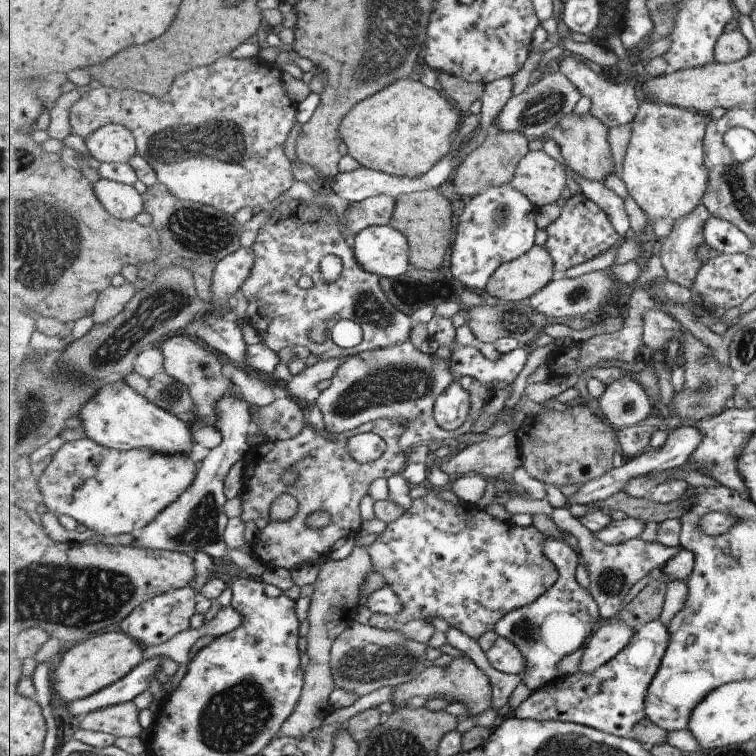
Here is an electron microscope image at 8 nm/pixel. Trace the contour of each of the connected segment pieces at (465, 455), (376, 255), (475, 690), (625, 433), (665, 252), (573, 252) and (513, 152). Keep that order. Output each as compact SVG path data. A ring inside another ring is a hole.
M515 430L466 447L451 460L439 464L439 469L447 475L476 472L489 480L499 475L512 476L519 467L525 469L525 462Z
M372 225L359 232L352 242L357 262L377 276L401 276L411 268L411 244L401 230L392 225Z
M454 659L454 663L449 668L444 669L431 666L416 679L407 681L405 684L401 683L397 685L392 692L392 698L389 702L393 700L399 706L403 705L404 702L409 702L415 696L421 696L427 699L443 697L452 701L462 700L462 703L468 707L470 715L463 716L459 720L462 720L464 717L474 720L476 715L485 712L487 708L491 708L491 696L493 696L493 692L491 692L489 678L475 666L475 662Z
M657 413L652 415L651 418L643 420L636 426L631 426L618 431L618 442L620 446L620 452L623 454L626 460L637 458L639 454L651 450L649 445L649 437L651 432L659 430L659 417Z
M704 203L689 216L677 220L672 234L661 241L660 260L669 280L692 289L702 266L699 246L706 242L705 230L713 214Z
M574 194L561 203L560 217L546 230L547 240L544 247L554 259L557 275L567 272L569 268L581 266L589 260L603 255L609 248L618 246L622 237L611 224L607 212L593 200L583 194Z
M491 132L478 148L470 152L460 161L453 180L456 192L465 197L467 202L473 196L481 194L489 186L504 186L512 183L519 162L531 151L529 139L521 133Z

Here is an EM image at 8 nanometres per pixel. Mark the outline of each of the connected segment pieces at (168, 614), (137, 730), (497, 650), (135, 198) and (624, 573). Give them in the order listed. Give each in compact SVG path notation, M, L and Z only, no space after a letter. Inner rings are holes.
M191 586L179 590L167 592L147 602L143 602L139 608L135 608L120 626L122 632L141 642L146 648L163 645L167 640L175 638L179 632L185 632L189 628L189 620L196 614L195 606L199 602L201 592L193 592Z
M128 701L87 714L79 727L113 734L116 738L139 737L144 730L139 724L139 714L141 712L135 706L135 702Z
M498 637L493 646L486 652L486 656L493 668L505 674L521 674L526 670L527 657L511 640Z
M100 178L94 184L104 208L119 219L135 219L144 212L143 195L132 185Z
M553 508L550 518L554 520L560 532L568 531L569 535L577 538L576 546L580 550L583 562L590 575L590 590L593 598L599 604L603 619L613 619L619 616L625 607L623 598L639 580L651 574L657 567L663 567L667 560L682 550L682 546L666 547L657 542L645 542L641 538L631 540L626 544L605 544L587 526L581 525L581 520L569 512L569 508Z

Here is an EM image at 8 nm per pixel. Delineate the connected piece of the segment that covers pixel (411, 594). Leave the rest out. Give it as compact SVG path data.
M429 486L427 489L430 489L427 496L414 500L413 508L389 523L384 533L370 545L372 567L385 574L387 584L403 602L403 614L397 616L399 624L421 618L443 618L448 625L477 641L485 632L495 631L497 622L505 614L531 605L545 594L558 572L545 556L544 536L535 526L521 528L510 521L501 522L485 509L480 510L462 501L445 503L439 496L440 489Z

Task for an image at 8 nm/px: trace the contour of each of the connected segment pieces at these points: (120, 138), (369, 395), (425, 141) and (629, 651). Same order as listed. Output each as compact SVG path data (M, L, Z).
M119 123L102 126L83 141L87 154L101 163L127 164L138 153L132 130Z
M409 341L400 346L368 351L366 354L347 358L338 367L330 382L329 388L321 391L314 403L322 413L329 432L353 433L359 426L369 422L408 417L409 427L401 433L397 441L401 451L408 451L413 446L419 446L420 442L431 440L453 442L463 436L463 432L470 431L472 424L474 425L476 418L482 413L483 406L489 402L490 397L495 396L494 388L487 388L487 384L479 382L477 378L463 378L462 388L471 396L468 421L460 430L441 428L435 419L435 406L439 396L455 382L451 374L451 360L439 360L437 354L425 354Z
M409 76L407 80L399 79L381 92L368 96L364 101L359 101L343 119L338 133L340 138L346 142L348 154L361 167L397 177L414 178L428 174L435 164L451 152L453 147L449 144L457 132L457 124L460 124L459 112L443 96L443 92L425 86L421 80L413 80L413 76Z
M660 619L636 629L631 644L606 665L592 673L581 671L557 678L531 692L514 711L520 719L581 723L607 734L632 738L632 730L646 716L650 684L662 666L669 648L669 628Z

